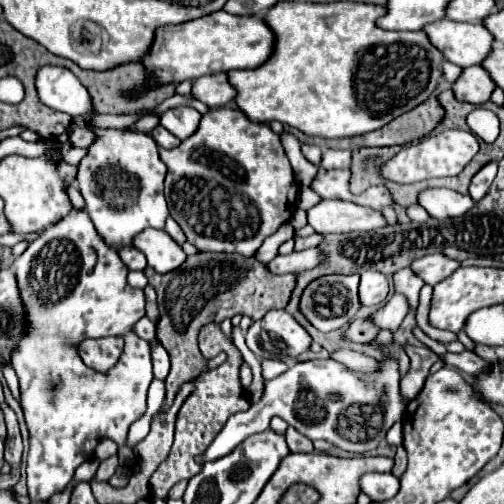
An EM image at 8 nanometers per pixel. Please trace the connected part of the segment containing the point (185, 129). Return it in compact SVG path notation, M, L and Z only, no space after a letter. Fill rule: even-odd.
M178 106L178 108L170 108L160 116L160 124L172 132L174 136L178 136L180 140L186 140L188 136L192 136L198 130L202 114L192 108L192 106Z

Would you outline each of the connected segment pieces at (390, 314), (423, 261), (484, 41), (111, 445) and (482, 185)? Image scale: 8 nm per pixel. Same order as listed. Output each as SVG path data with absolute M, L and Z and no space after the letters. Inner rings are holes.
M394 294L376 314L374 314L374 322L384 330L384 328L388 328L388 330L396 330L400 324L402 324L402 320L404 320L404 316L408 314L408 300L402 296L402 294Z
M432 254L432 256L424 256L420 260L414 260L410 266L426 284L434 286L440 280L452 276L452 272L456 272L460 268L458 260L452 260L444 254Z
M444 18L436 24L428 24L424 32L428 32L428 38L432 40L432 44L436 44L436 48L444 52L448 62L454 62L462 68L482 64L492 52L494 36L482 22L470 24Z
M100 440L100 444L96 446L96 458L100 458L100 460L106 460L108 456L112 456L112 454L116 454L118 452L118 446L116 446L116 442L114 440Z
M490 162L486 164L474 178L472 178L472 184L470 184L470 196L474 202L478 202L490 188L492 180L495 179L498 171L498 162Z

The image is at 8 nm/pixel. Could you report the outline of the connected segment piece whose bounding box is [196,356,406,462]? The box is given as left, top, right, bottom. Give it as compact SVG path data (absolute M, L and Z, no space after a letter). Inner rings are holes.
M392 356L380 360L378 370L372 374L354 374L344 364L332 358L296 363L282 376L266 380L264 398L258 402L258 406L250 406L244 412L232 414L222 432L214 438L214 442L206 450L206 454L196 460L206 462L226 456L248 436L268 428L272 416L280 416L310 440L322 438L354 454L372 452L384 440L392 424L396 424L404 414L406 404L400 396L398 382L400 382L398 360ZM310 392L314 394L314 400L310 400Z

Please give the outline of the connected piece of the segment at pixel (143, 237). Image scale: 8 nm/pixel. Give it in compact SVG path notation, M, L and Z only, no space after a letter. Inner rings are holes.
M146 228L144 232L136 234L132 246L144 252L148 266L152 266L160 274L172 272L186 260L184 250L164 230Z

